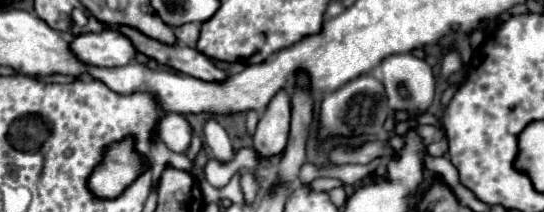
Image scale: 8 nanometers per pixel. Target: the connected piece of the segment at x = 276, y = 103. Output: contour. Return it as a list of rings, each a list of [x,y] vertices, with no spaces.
[[[279,91],[263,117],[259,119],[257,131],[253,135],[253,149],[259,157],[273,157],[283,153],[289,135],[289,121],[291,121],[291,103],[289,93]]]

